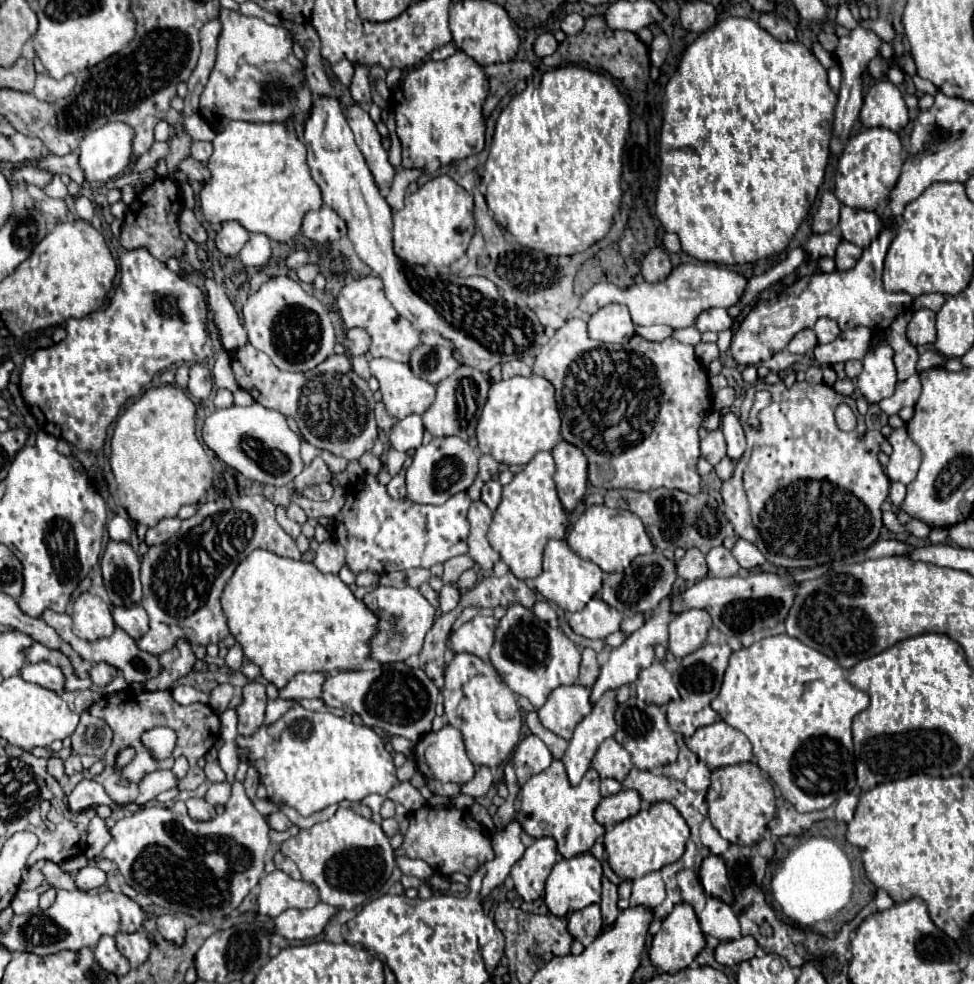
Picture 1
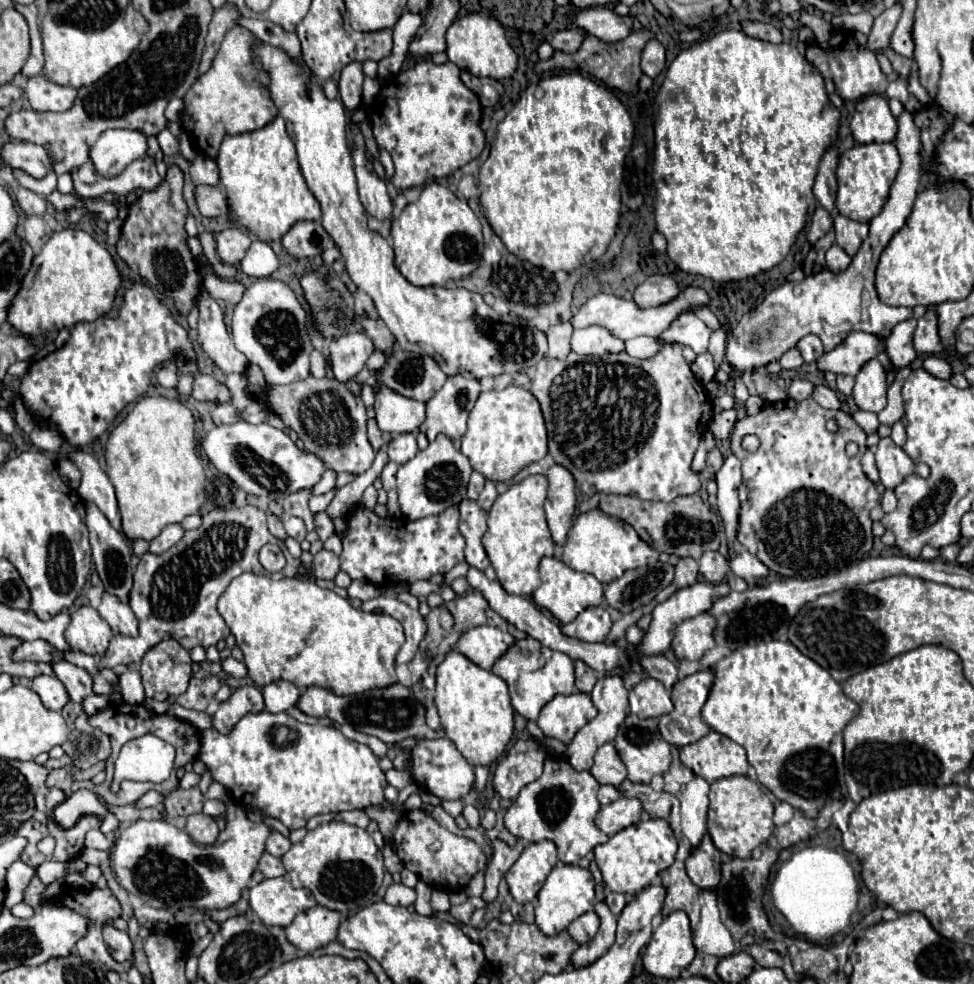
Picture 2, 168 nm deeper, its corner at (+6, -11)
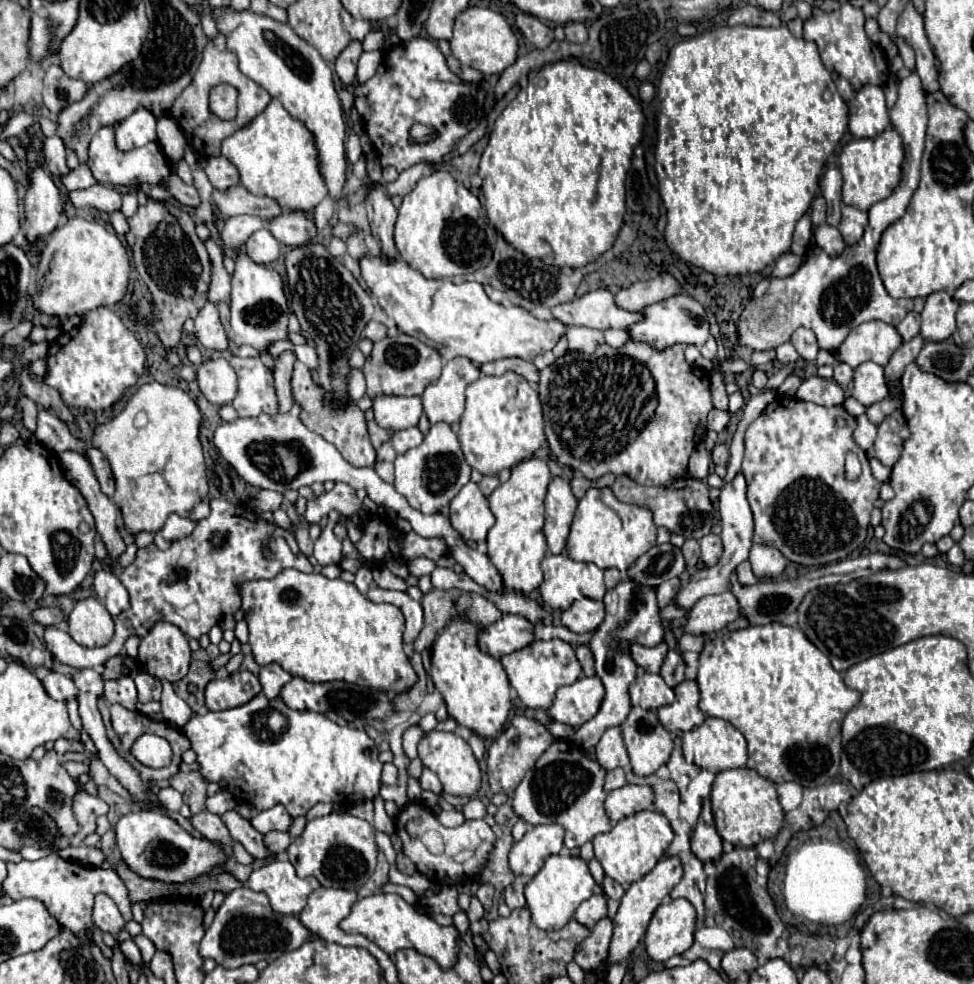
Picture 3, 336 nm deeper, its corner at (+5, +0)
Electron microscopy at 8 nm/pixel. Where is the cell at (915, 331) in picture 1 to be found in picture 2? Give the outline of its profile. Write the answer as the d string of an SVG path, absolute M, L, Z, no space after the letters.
M930 308L920 320L914 330L914 350L920 356L930 356L930 354L940 354L944 348L938 338L938 324L936 324L936 312Z

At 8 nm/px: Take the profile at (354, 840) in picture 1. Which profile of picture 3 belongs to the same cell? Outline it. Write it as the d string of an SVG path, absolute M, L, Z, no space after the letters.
M331 813L319 819L311 819L305 825L301 837L293 839L293 843L287 847L287 857L299 877L313 875L323 887L359 889L369 881L375 871L375 827L349 813Z

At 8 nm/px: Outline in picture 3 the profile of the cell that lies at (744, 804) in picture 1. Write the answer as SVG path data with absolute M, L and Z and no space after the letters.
M743 767L717 773L711 791L711 803L719 835L735 847L753 847L759 841L775 839L779 829L783 827L785 811L777 801L775 783L763 779L755 769Z

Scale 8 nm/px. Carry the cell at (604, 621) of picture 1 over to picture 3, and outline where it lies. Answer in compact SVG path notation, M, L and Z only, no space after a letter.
M579 599L569 609L563 611L561 623L571 629L573 633L589 633L595 631L605 617L605 605L603 601L595 599Z

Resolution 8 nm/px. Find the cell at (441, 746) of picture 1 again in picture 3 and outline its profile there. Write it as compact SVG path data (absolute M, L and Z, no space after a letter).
M429 731L423 741L419 743L419 759L425 767L437 773L443 791L455 797L475 797L481 787L481 767L467 745L465 739L461 739L457 733L441 733L441 731Z

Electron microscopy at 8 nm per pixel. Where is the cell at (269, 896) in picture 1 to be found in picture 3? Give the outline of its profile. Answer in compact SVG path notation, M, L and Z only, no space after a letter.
M279 859L253 869L247 887L267 893L273 911L283 915L299 915L309 893L313 891L309 879L297 877L293 865Z

